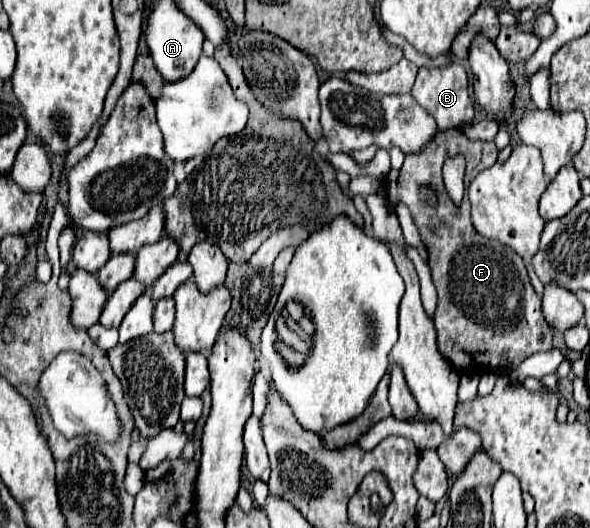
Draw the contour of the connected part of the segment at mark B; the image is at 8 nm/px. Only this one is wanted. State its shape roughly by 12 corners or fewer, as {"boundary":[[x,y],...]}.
{"boundary":[[459,63],[421,67],[411,95],[439,131],[473,123]]}

